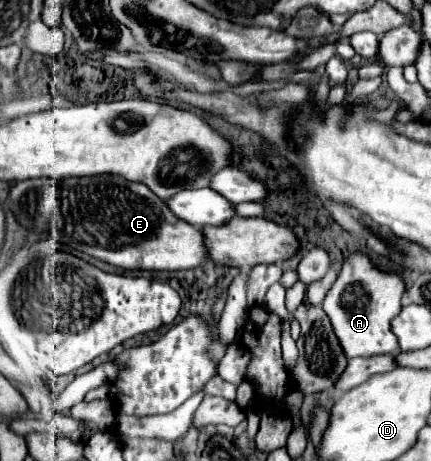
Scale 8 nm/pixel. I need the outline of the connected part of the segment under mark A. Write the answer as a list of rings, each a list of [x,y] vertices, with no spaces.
[[[356,251],[344,261],[338,279],[322,303],[322,309],[330,317],[348,357],[398,353],[398,341],[390,329],[390,321],[402,311],[400,299],[404,291],[404,279],[398,273],[380,271],[366,253]]]

